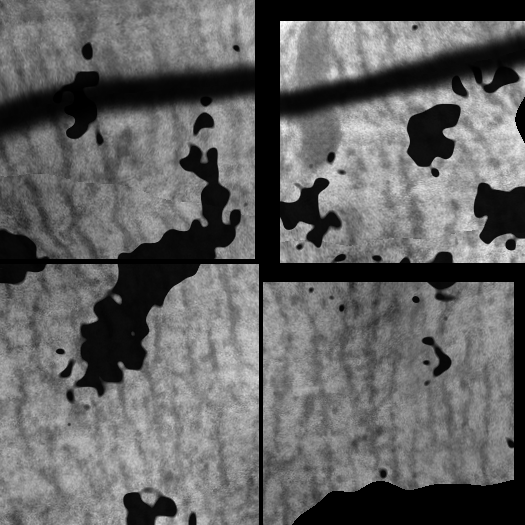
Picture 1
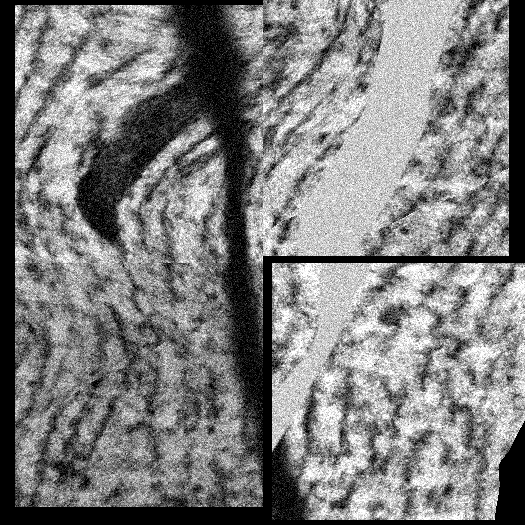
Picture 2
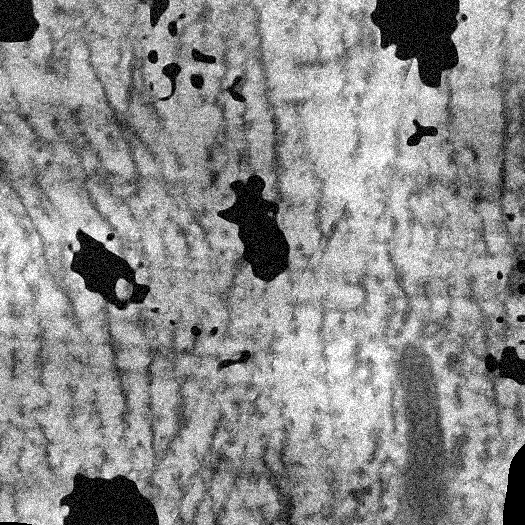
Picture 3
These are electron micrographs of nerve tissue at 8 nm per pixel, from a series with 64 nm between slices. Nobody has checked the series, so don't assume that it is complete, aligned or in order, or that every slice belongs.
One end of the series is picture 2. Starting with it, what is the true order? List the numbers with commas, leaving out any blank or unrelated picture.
2, 1, 3

